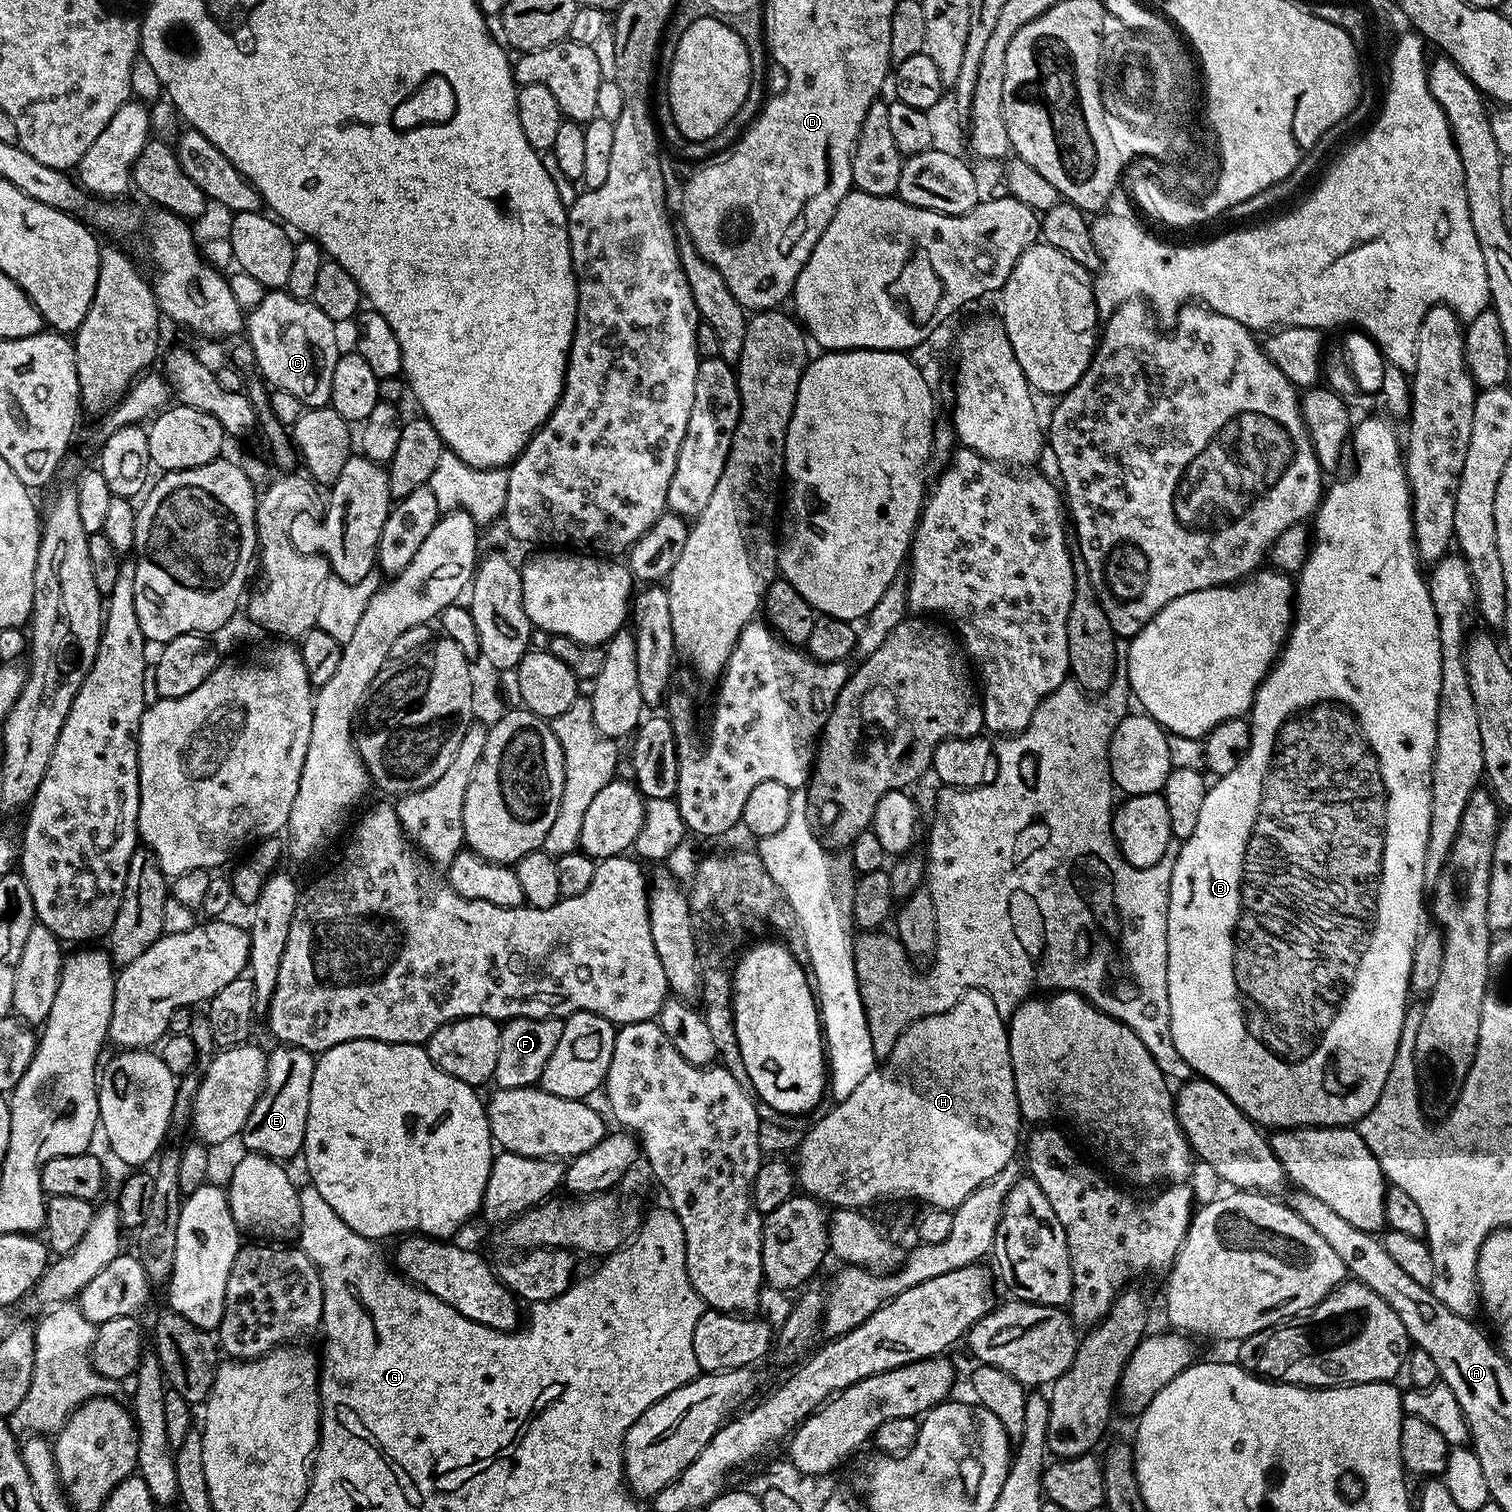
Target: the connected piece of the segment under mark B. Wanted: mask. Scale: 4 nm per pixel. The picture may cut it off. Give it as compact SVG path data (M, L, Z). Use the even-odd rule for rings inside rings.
M1327 491L1321 495L1320 505L1310 524L1310 551L1294 580L1292 627L1281 647L1280 655L1268 669L1267 676L1261 682L1260 687L1256 689L1256 697L1252 700L1250 735L1247 737L1248 752L1242 758L1242 762L1238 762L1238 766L1234 766L1234 770L1230 770L1230 774L1219 777L1215 781L1216 784L1213 783L1209 787L1206 802L1202 802L1202 814L1198 814L1198 826L1194 826L1194 834L1190 839L1183 841L1179 845L1180 852L1175 853L1173 877L1170 878L1168 937L1166 938L1168 947L1166 986L1170 1002L1170 1034L1174 1038L1174 1046L1178 1046L1179 1059L1185 1060L1190 1067L1196 1068L1195 1075L1197 1077L1218 1085L1257 1126L1264 1130L1339 1128L1355 1125L1366 1114L1370 1114L1370 1110L1378 1102L1400 1045L1400 1035L1406 1027L1404 1007L1408 1004L1408 996L1410 997L1412 951L1415 949L1416 939L1422 928L1420 915L1426 912L1424 859L1426 858L1426 842L1430 830L1432 763L1436 753L1436 711L1438 710L1438 694L1442 678L1438 622L1434 614L1434 602L1428 600L1428 581L1425 573L1423 571L1420 573L1420 567L1422 564L1416 555L1415 540L1411 540L1408 544L1384 544L1374 534L1366 534L1362 530L1348 530L1348 526L1344 526L1344 502L1340 502L1334 494Z

